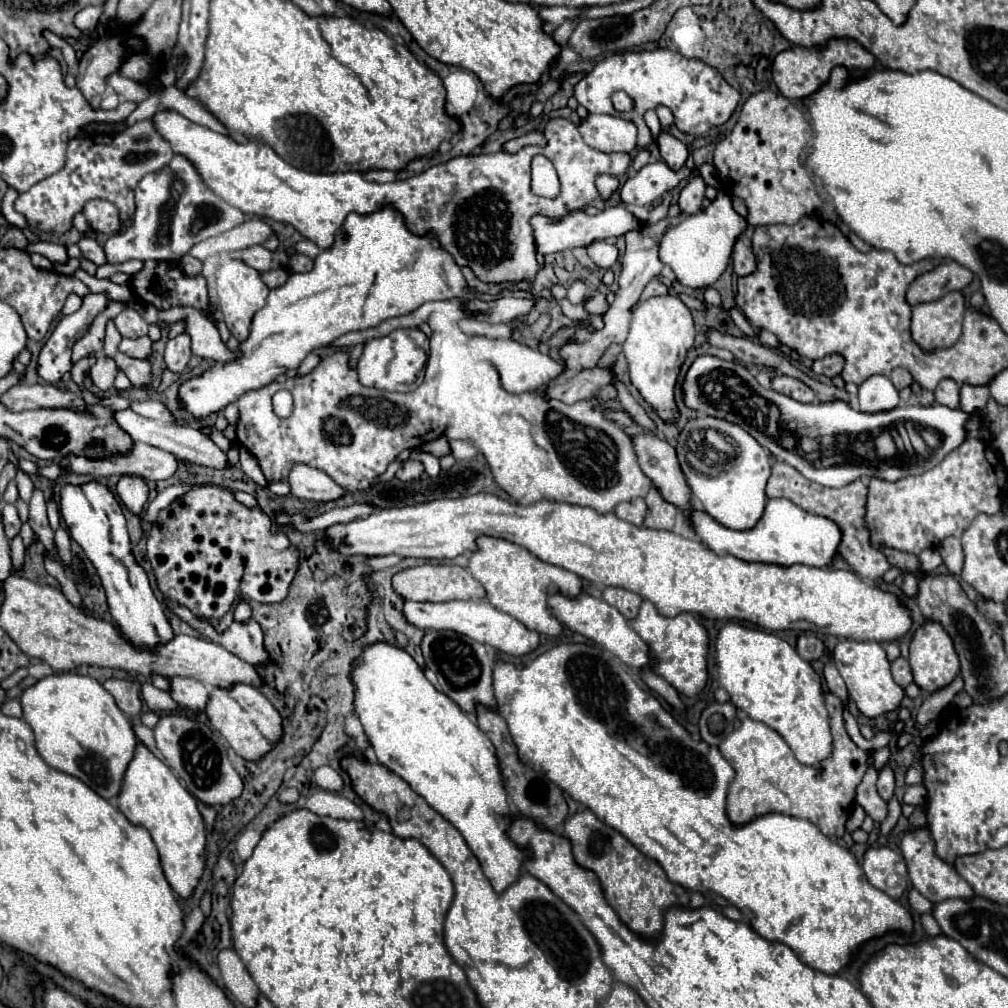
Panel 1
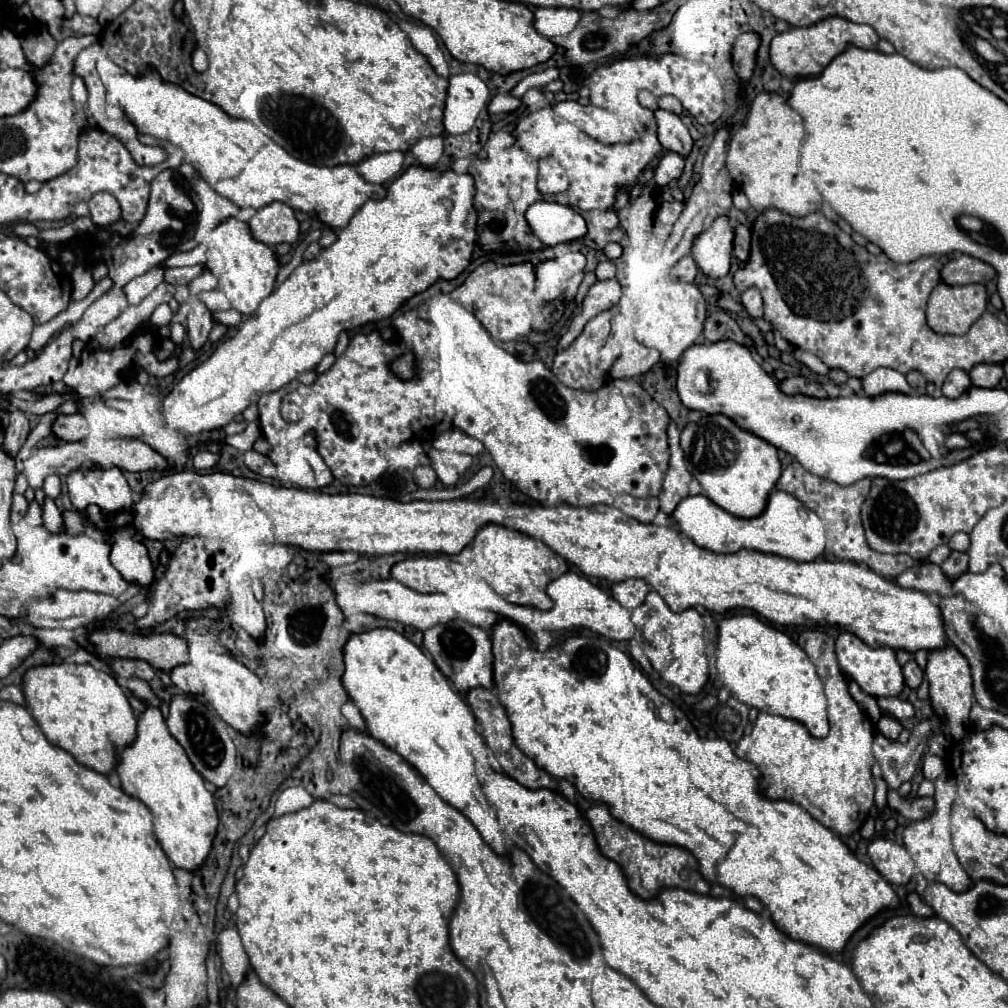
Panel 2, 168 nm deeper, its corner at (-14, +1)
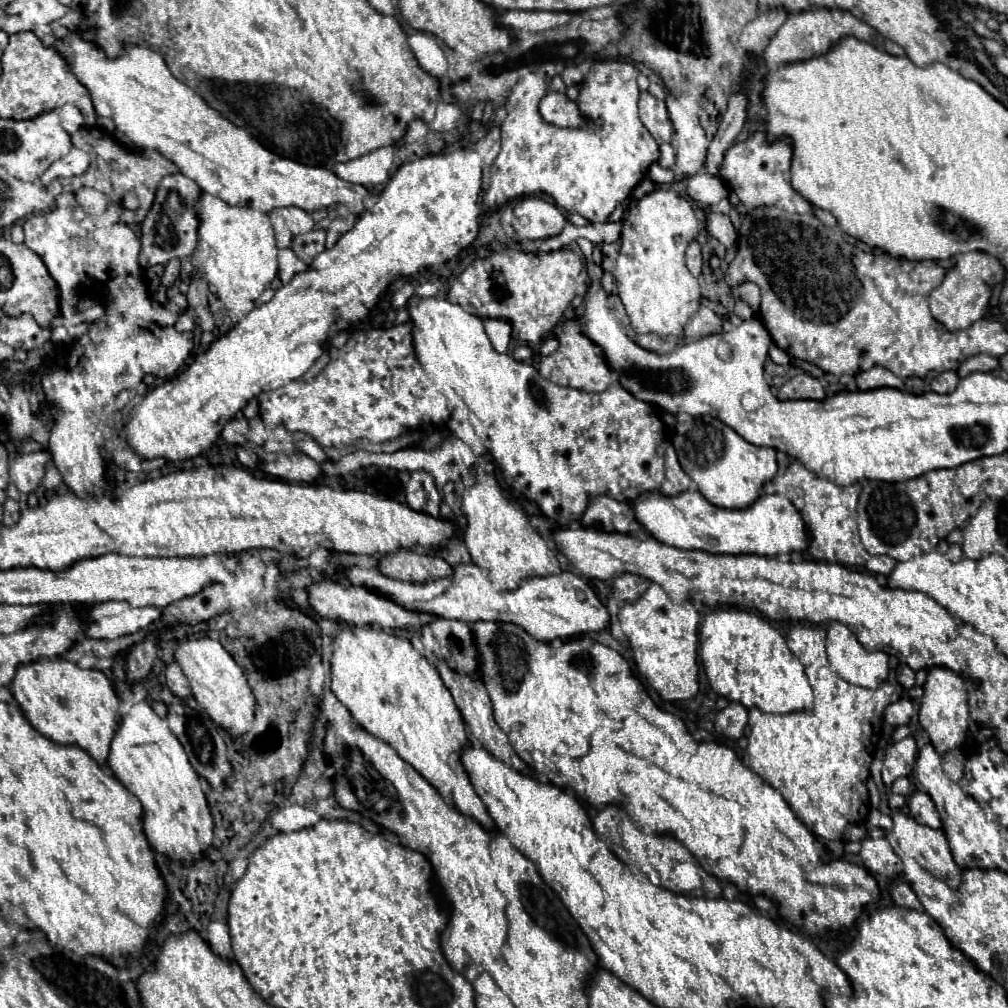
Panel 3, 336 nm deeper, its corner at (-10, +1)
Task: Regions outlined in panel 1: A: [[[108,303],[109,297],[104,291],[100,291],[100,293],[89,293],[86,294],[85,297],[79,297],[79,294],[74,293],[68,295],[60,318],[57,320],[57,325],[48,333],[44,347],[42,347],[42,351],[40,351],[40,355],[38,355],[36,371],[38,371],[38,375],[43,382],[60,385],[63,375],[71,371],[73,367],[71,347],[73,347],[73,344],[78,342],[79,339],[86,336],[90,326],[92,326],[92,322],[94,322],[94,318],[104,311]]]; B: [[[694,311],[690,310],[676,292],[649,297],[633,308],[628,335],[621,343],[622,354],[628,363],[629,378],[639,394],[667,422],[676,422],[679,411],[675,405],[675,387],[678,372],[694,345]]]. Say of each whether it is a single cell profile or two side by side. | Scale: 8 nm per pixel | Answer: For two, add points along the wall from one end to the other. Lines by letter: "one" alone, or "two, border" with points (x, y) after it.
A: two, border (82, 297), (81, 305), (76, 310), (60, 316)
B: one

